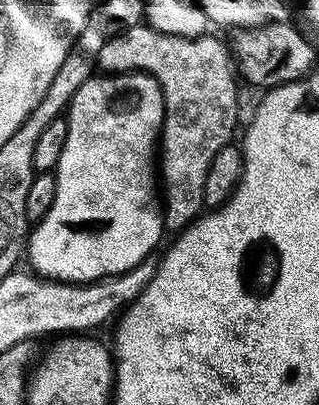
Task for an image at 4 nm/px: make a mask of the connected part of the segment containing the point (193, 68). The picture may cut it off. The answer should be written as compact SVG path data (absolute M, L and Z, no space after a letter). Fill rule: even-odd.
M144 23L115 35L98 57L97 69L102 74L145 73L157 80L163 91L166 121L161 124L159 138L159 189L163 194L163 225L166 230L183 230L201 216L205 205L203 182L207 180L207 167L211 167L211 159L215 159L215 155L234 140L233 124L237 121L237 87L233 83L235 63L230 46L211 36L180 38Z

